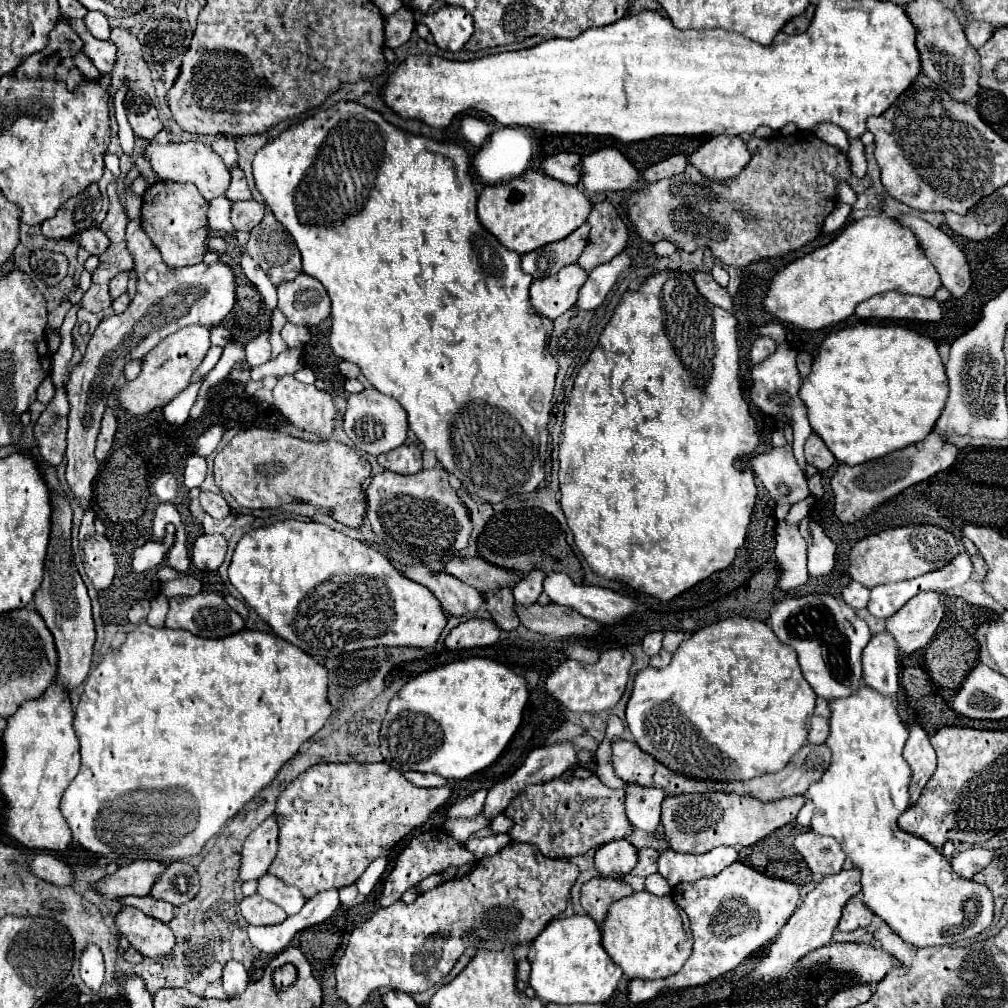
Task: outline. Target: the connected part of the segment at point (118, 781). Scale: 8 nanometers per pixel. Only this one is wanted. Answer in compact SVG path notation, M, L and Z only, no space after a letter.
M140 623L134 631L128 633L128 639L118 649L110 649L106 653L106 657L96 665L94 671L90 671L86 679L86 687L74 717L76 737L82 747L82 765L62 795L60 811L72 829L74 841L90 853L104 857L120 855L126 859L150 859L162 863L194 857L204 849L206 841L226 825L230 817L234 817L248 801L252 801L266 785L274 781L282 765L298 753L302 743L306 743L314 733L322 729L330 713L332 705L328 701L328 671L322 663L316 663L308 653L290 645L278 635L244 629L242 633L224 639L202 639L188 631L174 631L168 627L154 629L148 623Z

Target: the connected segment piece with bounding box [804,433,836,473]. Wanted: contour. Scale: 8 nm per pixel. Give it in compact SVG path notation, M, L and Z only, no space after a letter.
M812 433L808 437L808 441L804 445L804 453L806 453L806 461L810 465L814 465L820 473L826 471L826 469L830 469L836 463L834 455L828 451L828 447L824 445L824 441L816 433Z

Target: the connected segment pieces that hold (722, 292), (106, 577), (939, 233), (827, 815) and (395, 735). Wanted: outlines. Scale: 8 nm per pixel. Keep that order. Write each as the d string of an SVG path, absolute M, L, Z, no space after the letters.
M694 273L692 279L694 279L694 285L696 285L698 293L700 293L706 301L710 301L712 305L718 305L718 307L722 307L722 309L725 310L731 310L733 308L734 303L733 300L730 299L728 291L726 291L724 287L720 287L720 285L712 279L710 273Z
M92 507L84 511L80 535L82 535L82 545L84 545L82 549L84 549L86 575L92 579L96 589L108 589L116 573L116 557L112 553L108 539L94 531L94 509Z
M902 215L902 217L898 217L898 221L904 227L914 231L914 235L920 241L920 245L924 247L928 259L936 267L936 271L942 279L942 285L952 293L952 297L962 297L970 289L972 277L970 277L966 257L958 249L958 245L942 229L930 225L928 221L924 221L916 215Z
M862 685L860 691L852 693L852 697L840 697L836 701L828 701L830 705L830 735L826 739L826 745L830 747L832 751L832 763L828 767L828 771L822 775L820 781L816 781L810 789L808 789L808 795L810 799L814 801L816 805L816 811L812 815L812 829L818 831L820 835L830 835L834 837L840 845L842 845L842 851L852 859L852 863L856 867L860 867L862 871L862 901L872 909L874 915L882 917L904 941L916 945L916 947L930 947L930 945L952 945L956 941L962 941L962 939L970 939L970 937L976 937L978 933L982 933L984 929L988 929L992 925L992 919L994 919L994 901L992 901L992 893L986 885L980 885L972 879L964 879L960 875L956 875L950 867L950 861L946 861L932 845L928 845L924 839L920 837L914 837L910 833L904 833L898 825L896 825L896 819L900 817L900 813L904 813L904 809L908 809L908 783L910 783L910 765L904 761L902 757L902 749L906 745L906 739L908 739L908 729L902 725L902 719L898 715L898 709L896 709L896 697L884 697L882 693L876 693L874 689L868 689L868 685Z
M470 657L430 669L392 697L380 725L382 757L398 771L464 779L498 759L522 721L526 701L526 679L492 659Z

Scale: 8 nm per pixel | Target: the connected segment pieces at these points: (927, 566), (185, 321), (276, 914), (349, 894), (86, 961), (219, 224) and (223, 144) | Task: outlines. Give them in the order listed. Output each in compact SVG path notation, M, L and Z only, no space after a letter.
M908 525L908 527L894 527L884 529L876 535L860 539L850 551L850 577L866 585L868 589L880 583L896 583L914 579L918 575L936 571L948 565L960 553L960 545L956 537L940 527L934 525Z
M130 221L126 227L128 251L134 257L134 271L138 275L138 293L130 301L128 309L120 315L106 317L94 331L88 351L70 373L66 393L70 399L68 417L68 449L66 449L66 481L72 487L74 497L86 509L92 503L92 479L98 473L98 461L94 457L94 443L100 429L100 419L106 409L110 391L120 379L122 369L132 359L142 359L152 351L164 337L176 333L188 325L203 325L210 329L210 341L223 348L232 340L226 328L220 328L220 321L232 311L236 303L236 281L234 273L224 263L200 263L192 267L172 269L164 265L160 253L152 247L150 239L140 227L140 221Z
M260 895L244 897L240 903L240 911L250 925L276 925L286 919L286 913L278 905L266 901Z
M354 884L340 888L338 893L340 902L343 906L352 905L358 895L358 891Z
M86 945L80 955L80 977L90 991L100 991L104 983L104 959L96 945Z
M216 197L216 201L210 201L208 207L208 223L214 231L226 231L228 235L238 237L238 231L230 221L230 211L232 211L232 201L226 197Z
M216 139L216 141L212 141L212 145L210 145L220 157L222 157L222 161L228 165L228 167L234 167L236 165L236 161L238 161L238 153L236 153L236 147L234 147L234 141L232 139Z

